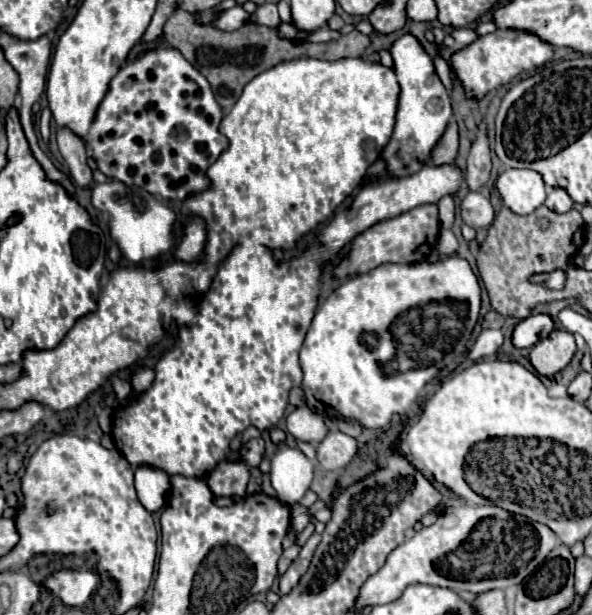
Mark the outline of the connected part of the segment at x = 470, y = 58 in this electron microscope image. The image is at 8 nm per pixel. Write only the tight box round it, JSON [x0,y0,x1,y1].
[452,28,554,98]

